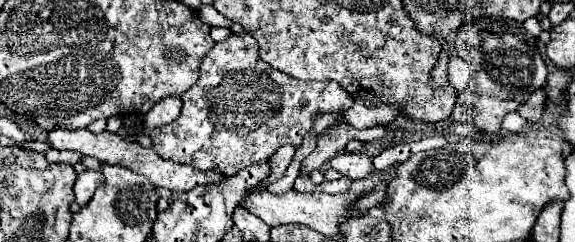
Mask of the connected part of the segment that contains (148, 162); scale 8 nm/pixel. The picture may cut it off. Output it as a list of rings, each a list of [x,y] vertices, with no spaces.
[[[53,129],[53,131],[49,131],[49,141],[51,141],[51,145],[55,149],[77,151],[81,155],[95,157],[101,163],[123,163],[125,167],[131,167],[135,173],[145,175],[155,187],[167,187],[167,189],[177,189],[177,191],[191,191],[193,187],[209,185],[209,183],[219,183],[223,179],[221,171],[217,171],[217,169],[199,171],[199,169],[195,169],[191,165],[177,165],[173,161],[165,161],[165,159],[157,157],[153,149],[143,147],[139,143],[125,141],[117,133],[109,133],[109,131],[103,131],[103,133],[97,133],[95,135],[89,129],[75,129],[75,131],[69,131],[69,129]]]

